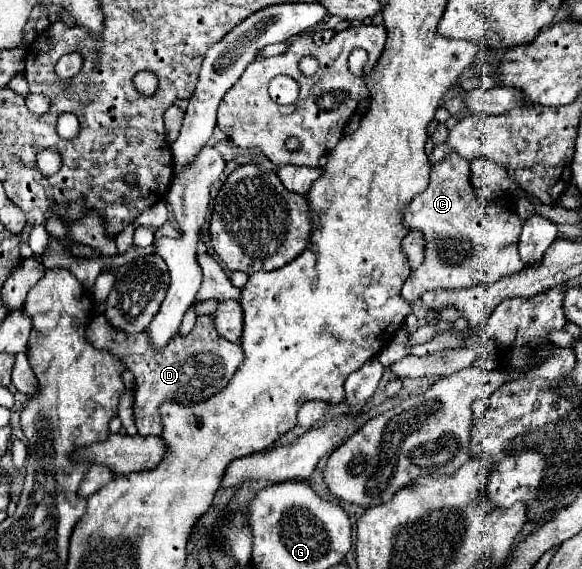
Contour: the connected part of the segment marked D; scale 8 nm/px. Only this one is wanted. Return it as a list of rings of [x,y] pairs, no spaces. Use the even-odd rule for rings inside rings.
[[[98,314],[92,318],[88,324],[88,340],[96,348],[112,350],[118,358],[124,360],[128,370],[136,376],[136,386],[134,386],[134,418],[136,418],[136,428],[140,436],[160,436],[162,434],[162,418],[160,418],[160,406],[166,400],[184,404],[184,406],[194,406],[198,402],[204,402],[218,392],[222,392],[230,378],[234,376],[236,368],[244,362],[244,352],[240,344],[232,344],[224,340],[216,326],[214,326],[214,316],[198,316],[194,330],[188,336],[176,334],[170,338],[170,342],[156,350],[150,344],[150,338],[146,330],[138,334],[128,334],[118,328],[114,328],[104,314]]]

